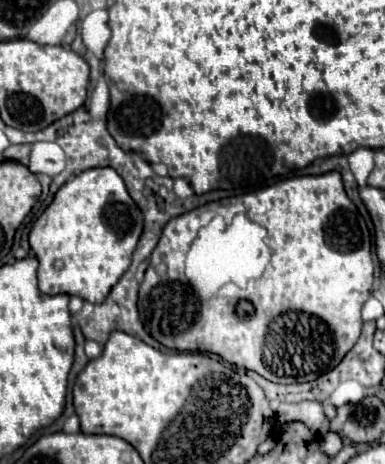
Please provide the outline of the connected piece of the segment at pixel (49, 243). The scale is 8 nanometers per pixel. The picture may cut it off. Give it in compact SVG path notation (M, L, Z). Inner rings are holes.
M90 168L70 178L54 196L52 204L42 212L30 230L30 248L40 260L38 290L42 294L80 296L92 304L102 304L112 286L130 266L132 252L142 234L142 212L126 192L126 186L112 168Z

